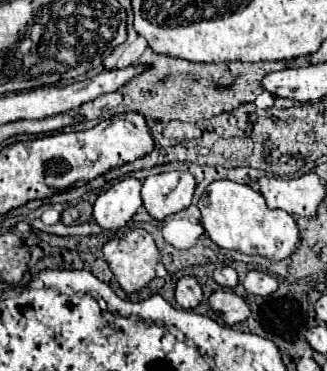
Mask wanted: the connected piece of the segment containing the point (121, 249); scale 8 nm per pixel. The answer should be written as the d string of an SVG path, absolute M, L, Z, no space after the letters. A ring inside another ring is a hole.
M133 229L103 247L105 261L125 293L143 289L153 277L159 263L159 251L145 229Z

